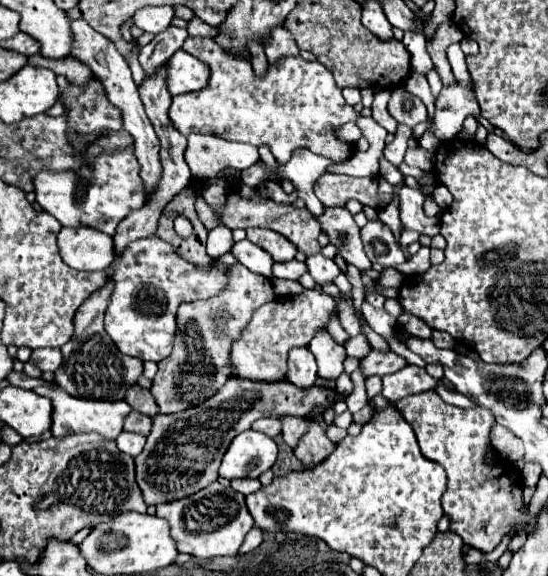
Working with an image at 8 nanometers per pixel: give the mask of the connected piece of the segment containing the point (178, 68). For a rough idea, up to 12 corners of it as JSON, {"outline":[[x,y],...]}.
{"outline":[[179,50],[167,86],[173,96],[203,90],[207,64]]}

